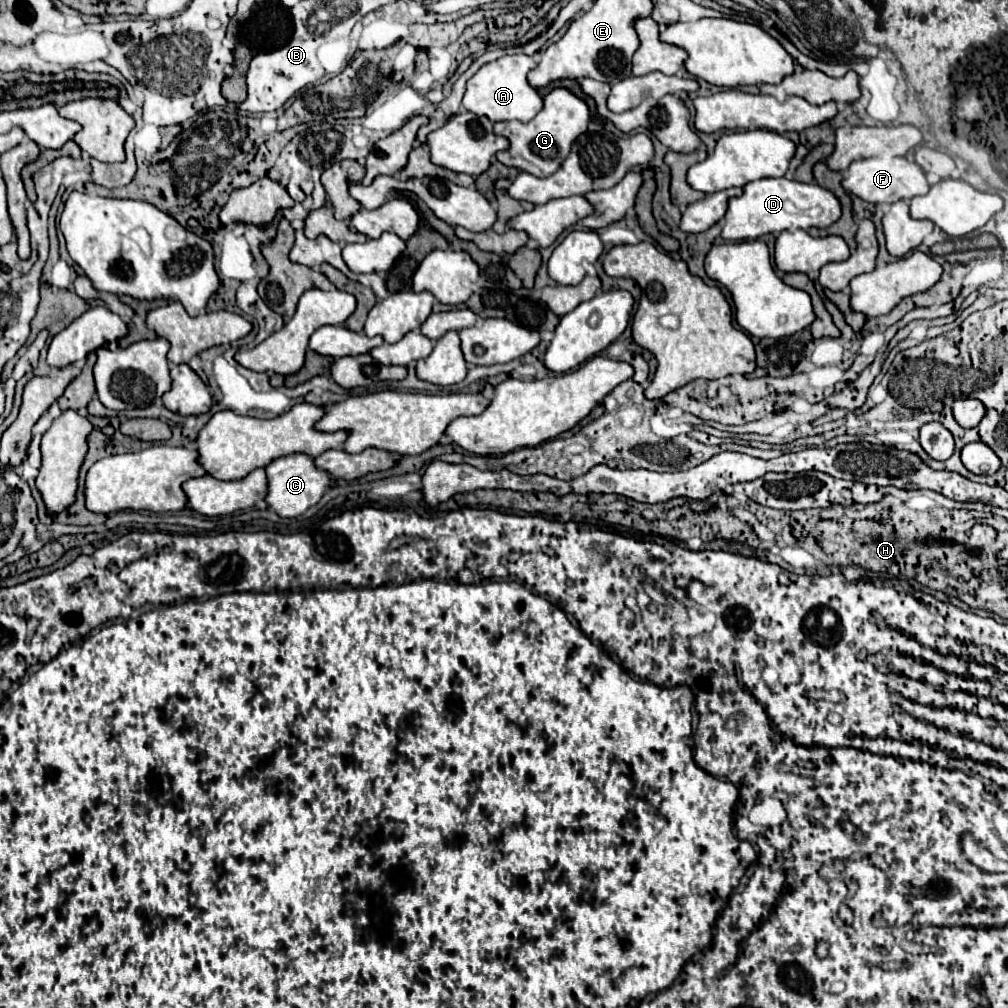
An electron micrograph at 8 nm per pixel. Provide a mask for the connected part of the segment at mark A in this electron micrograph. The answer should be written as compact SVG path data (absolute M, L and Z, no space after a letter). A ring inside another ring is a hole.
M504 55L492 63L486 63L468 83L466 83L466 95L464 95L464 109L488 117L492 123L516 119L520 123L526 123L534 119L542 109L542 97L530 83L526 81L526 75L530 69L534 69L536 63L528 55Z

